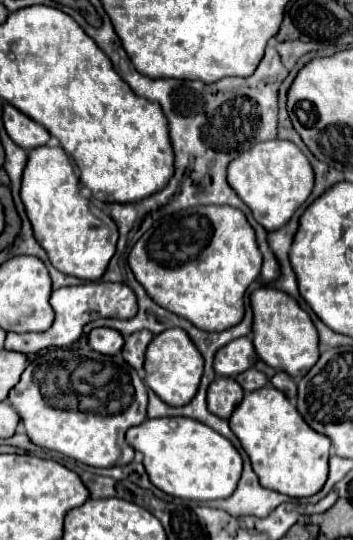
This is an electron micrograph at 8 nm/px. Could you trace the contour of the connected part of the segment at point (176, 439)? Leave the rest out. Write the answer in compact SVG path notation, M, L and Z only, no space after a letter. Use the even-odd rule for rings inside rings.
M188 417L148 419L142 425L128 429L126 441L144 455L144 467L150 481L172 497L192 501L226 499L238 485L242 473L240 453L226 437L200 421Z

